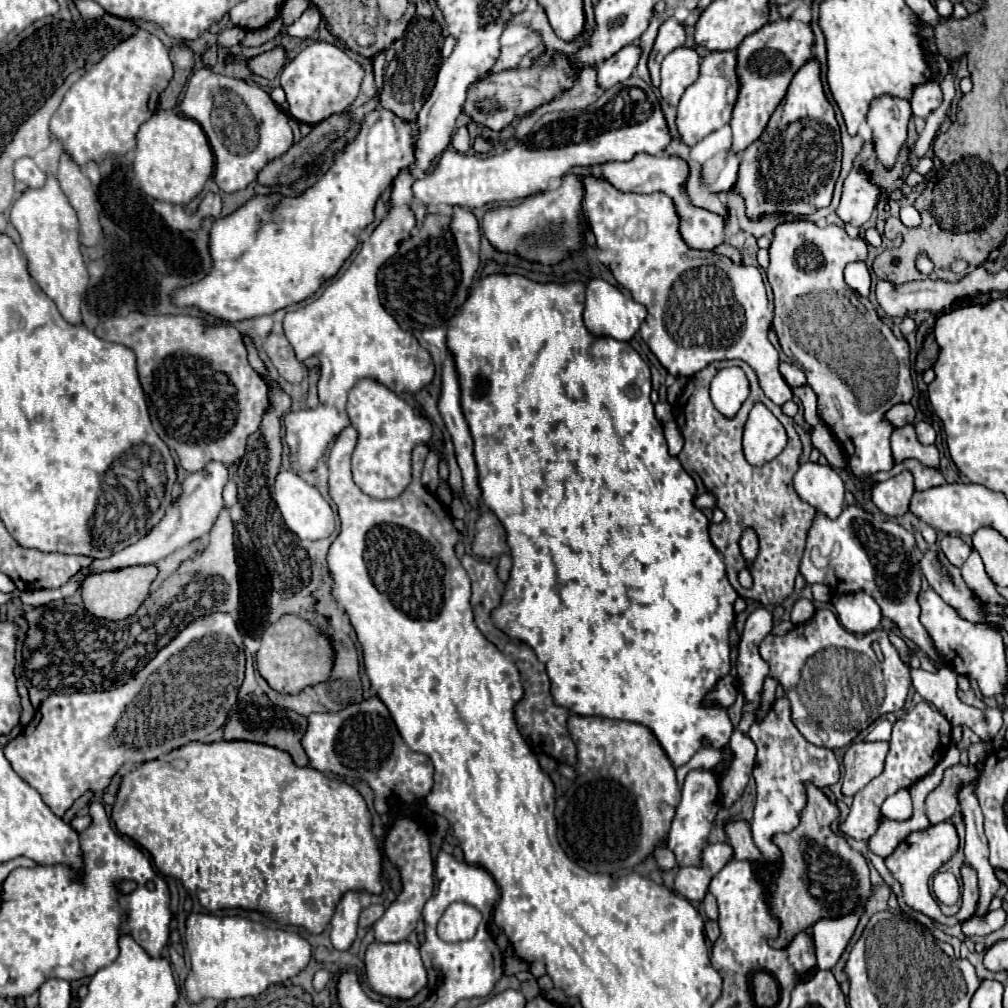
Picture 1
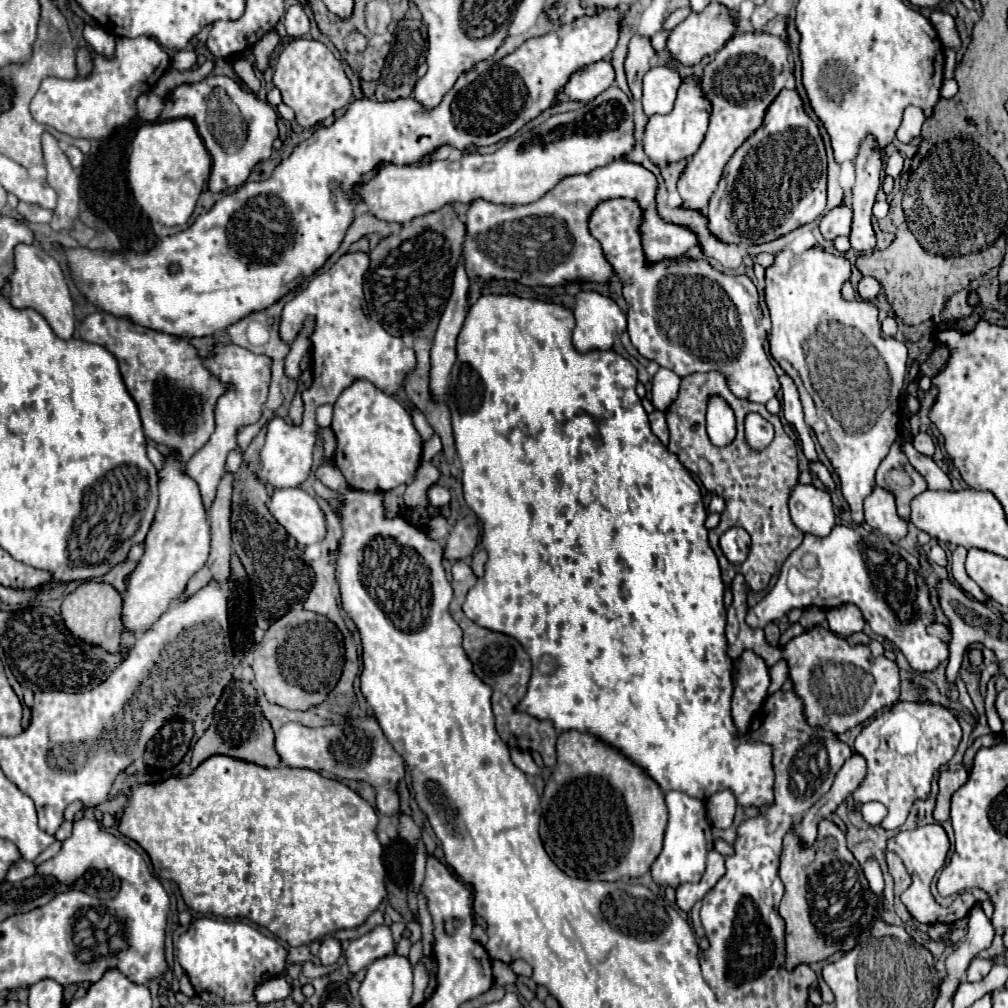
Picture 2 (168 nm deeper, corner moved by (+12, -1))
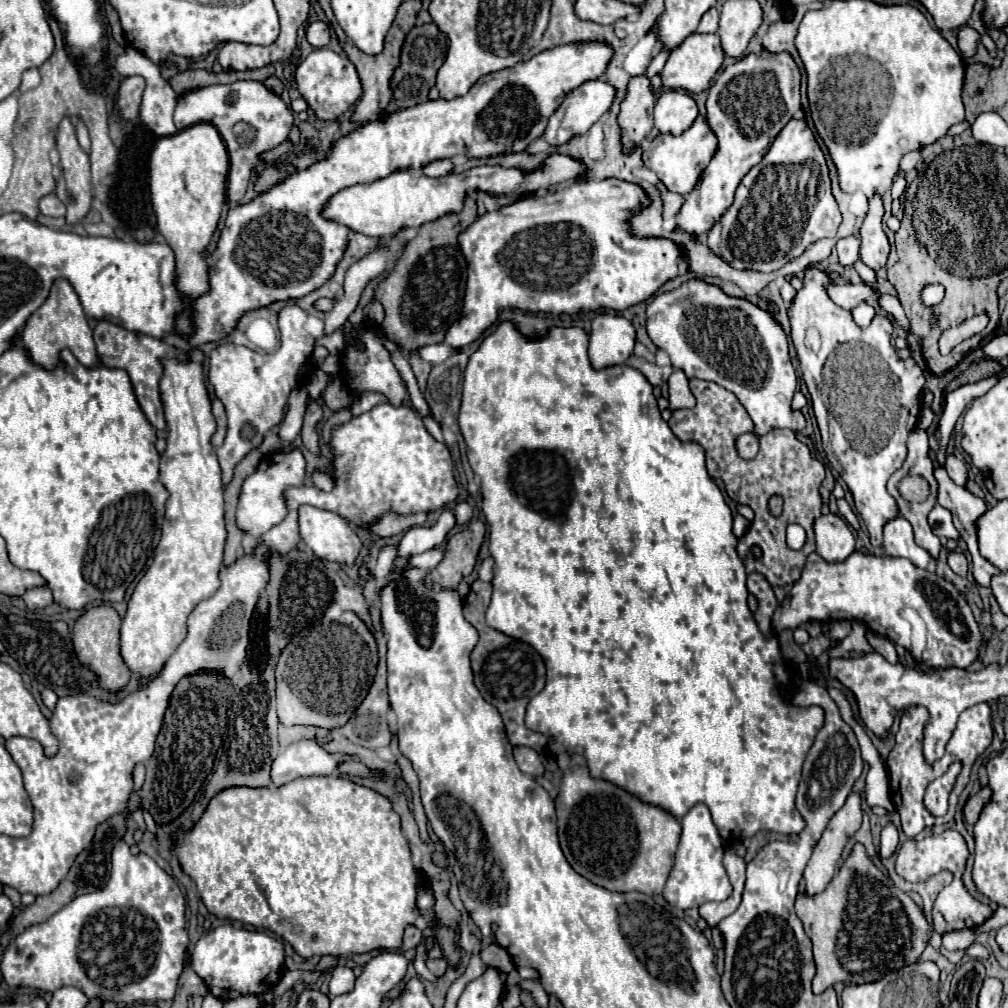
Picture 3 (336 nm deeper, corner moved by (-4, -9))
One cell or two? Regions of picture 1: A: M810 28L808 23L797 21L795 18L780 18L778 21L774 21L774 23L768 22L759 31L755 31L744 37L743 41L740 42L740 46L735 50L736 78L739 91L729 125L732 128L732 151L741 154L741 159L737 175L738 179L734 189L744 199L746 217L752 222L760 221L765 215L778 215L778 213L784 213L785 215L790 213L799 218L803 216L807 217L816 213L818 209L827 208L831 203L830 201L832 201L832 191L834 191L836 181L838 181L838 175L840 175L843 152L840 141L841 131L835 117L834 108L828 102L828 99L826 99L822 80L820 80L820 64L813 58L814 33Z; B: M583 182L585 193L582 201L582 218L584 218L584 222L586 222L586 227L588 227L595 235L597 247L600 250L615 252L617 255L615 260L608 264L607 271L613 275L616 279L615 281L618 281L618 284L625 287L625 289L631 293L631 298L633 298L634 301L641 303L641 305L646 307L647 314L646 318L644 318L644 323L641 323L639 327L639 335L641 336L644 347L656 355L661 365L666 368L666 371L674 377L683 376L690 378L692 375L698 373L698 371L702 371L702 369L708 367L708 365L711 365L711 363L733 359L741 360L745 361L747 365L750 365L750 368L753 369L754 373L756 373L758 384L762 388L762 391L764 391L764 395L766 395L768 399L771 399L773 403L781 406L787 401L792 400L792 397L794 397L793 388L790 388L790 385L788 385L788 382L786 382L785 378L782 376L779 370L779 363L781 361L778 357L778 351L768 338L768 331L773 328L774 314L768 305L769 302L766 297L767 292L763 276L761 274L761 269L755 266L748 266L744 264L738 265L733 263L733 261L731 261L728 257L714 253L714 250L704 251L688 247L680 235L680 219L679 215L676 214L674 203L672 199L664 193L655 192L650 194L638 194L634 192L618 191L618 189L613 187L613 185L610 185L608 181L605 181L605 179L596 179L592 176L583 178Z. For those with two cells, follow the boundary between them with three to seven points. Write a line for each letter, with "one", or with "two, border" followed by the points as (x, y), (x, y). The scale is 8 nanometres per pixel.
A: two, border (812, 58), (793, 75), (785, 94), (770, 116), (764, 131), (740, 153)
B: one

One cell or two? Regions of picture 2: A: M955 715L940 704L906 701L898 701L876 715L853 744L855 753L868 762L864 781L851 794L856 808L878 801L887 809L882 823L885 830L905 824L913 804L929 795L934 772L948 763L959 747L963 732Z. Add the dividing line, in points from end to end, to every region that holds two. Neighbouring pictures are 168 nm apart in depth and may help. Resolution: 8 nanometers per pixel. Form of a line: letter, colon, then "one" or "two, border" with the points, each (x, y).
A: one

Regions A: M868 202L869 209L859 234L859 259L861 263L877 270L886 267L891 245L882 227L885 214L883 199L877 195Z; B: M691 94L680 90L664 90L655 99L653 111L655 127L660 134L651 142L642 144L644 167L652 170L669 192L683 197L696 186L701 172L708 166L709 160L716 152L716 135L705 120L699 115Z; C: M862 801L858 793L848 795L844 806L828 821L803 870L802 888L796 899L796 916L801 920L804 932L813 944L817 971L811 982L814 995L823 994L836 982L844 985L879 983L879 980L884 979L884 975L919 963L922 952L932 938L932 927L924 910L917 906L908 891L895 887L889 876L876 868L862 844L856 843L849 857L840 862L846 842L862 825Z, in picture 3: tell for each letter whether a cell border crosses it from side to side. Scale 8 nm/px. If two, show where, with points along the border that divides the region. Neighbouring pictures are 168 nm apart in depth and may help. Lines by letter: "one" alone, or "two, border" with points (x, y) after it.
A: one
B: two, border (698, 114), (694, 122), (682, 134), (660, 133)
C: two, border (840, 862), (832, 878), (818, 894), (808, 895), (801, 892)

